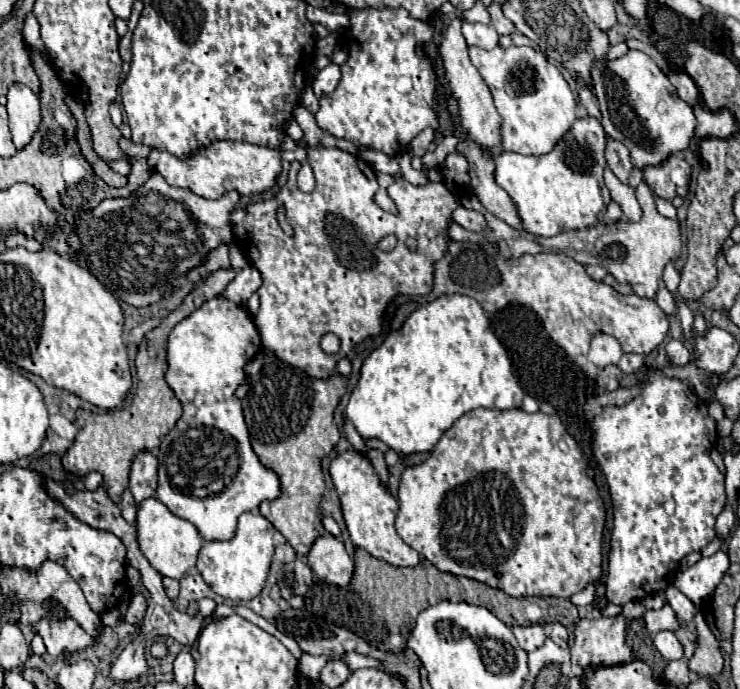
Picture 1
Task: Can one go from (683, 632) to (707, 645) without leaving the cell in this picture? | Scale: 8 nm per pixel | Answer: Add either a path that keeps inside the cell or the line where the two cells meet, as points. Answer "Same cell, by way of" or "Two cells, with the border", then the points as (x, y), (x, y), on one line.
Two cells, with the border (686, 661), (692, 658), (692, 655), (696, 650), (697, 635), (695, 634), (693, 629)

